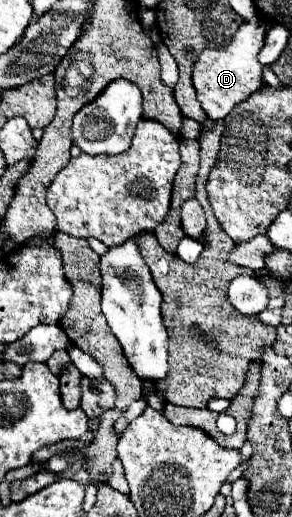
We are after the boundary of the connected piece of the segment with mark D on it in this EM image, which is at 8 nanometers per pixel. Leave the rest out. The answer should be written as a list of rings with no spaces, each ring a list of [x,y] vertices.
[[[255,16],[242,23],[226,48],[200,52],[194,64],[192,80],[195,90],[198,90],[198,100],[202,109],[211,120],[224,120],[238,102],[246,100],[252,92],[260,88],[264,66],[258,62],[258,54],[264,45],[265,35],[266,23]]]

